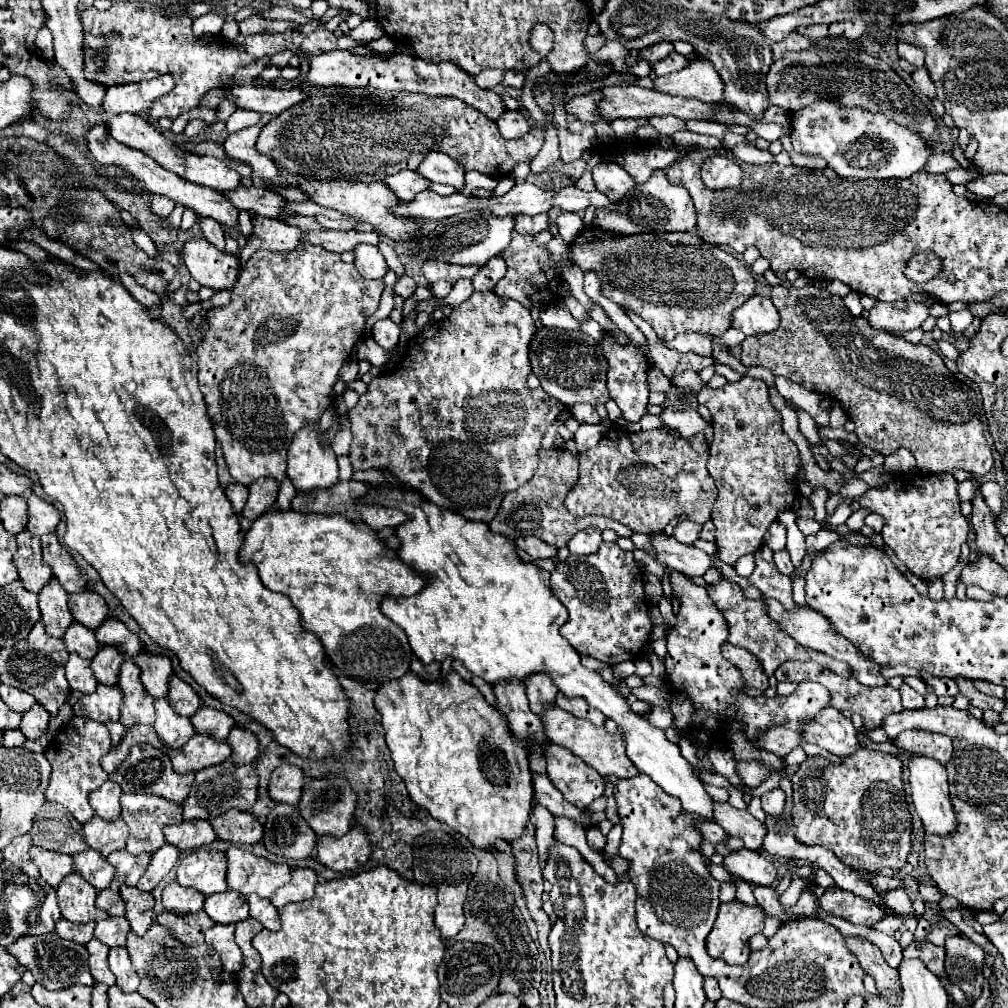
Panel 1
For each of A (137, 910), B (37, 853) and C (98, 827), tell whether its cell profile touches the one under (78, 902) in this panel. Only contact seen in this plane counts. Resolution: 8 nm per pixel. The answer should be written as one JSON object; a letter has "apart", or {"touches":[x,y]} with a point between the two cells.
{"A":"apart","B":{"touches":[63,879]},"C":"apart"}

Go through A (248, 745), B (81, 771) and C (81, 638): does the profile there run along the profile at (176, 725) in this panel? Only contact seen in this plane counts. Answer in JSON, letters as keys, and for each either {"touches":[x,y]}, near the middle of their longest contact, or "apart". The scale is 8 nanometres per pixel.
{"A":"apart","B":"apart","C":"apart"}

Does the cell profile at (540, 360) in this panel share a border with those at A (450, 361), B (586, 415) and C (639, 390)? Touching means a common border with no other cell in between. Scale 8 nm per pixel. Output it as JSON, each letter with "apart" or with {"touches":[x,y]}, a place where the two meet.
{"A":{"touches":[555,398]},"B":{"touches":[583,402]},"C":{"touches":[607,369]}}

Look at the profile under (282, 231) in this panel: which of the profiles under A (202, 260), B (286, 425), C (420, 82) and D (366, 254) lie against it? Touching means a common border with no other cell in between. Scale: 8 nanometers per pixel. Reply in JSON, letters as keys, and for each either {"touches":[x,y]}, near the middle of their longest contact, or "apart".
{"A":{"touches":[239,260]},"B":{"touches":[271,251]},"C":"apart","D":"apart"}

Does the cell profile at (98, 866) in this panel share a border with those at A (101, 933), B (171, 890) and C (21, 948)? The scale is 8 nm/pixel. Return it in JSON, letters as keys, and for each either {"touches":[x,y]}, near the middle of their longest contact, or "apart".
{"A":"apart","B":"apart","C":"apart"}

